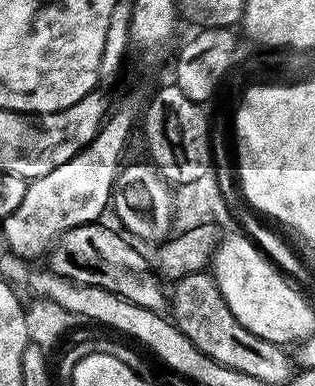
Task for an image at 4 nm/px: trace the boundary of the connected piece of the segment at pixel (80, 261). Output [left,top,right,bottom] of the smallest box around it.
[49,222,170,313]

